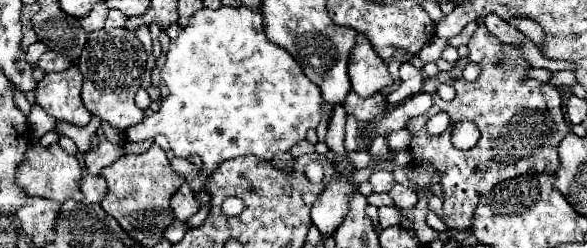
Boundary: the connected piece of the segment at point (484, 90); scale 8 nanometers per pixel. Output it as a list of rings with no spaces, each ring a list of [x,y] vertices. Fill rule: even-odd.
[[[479,25],[479,29],[475,31],[475,35],[469,41],[469,61],[481,65],[483,73],[475,83],[467,83],[461,77],[461,69],[463,67],[453,67],[449,71],[441,71],[437,77],[429,77],[423,83],[423,91],[433,95],[433,105],[431,109],[421,115],[421,117],[413,117],[407,123],[407,131],[411,133],[411,145],[409,145],[409,153],[413,153],[413,165],[429,165],[435,169],[435,173],[441,179],[441,199],[443,199],[443,221],[455,231],[461,229],[469,229],[473,225],[473,213],[475,207],[479,203],[479,197],[489,193],[489,189],[493,189],[497,183],[501,183],[503,179],[511,179],[517,175],[525,175],[525,173],[555,173],[559,169],[559,155],[557,155],[557,147],[559,143],[565,139],[565,135],[571,131],[563,119],[563,109],[561,109],[561,95],[557,91],[557,87],[553,83],[539,83],[535,79],[529,77],[529,61],[525,61],[521,45],[499,45],[497,37],[489,33],[489,29],[485,25]],[[497,57],[503,57],[505,63],[503,67],[497,67],[495,61]],[[439,83],[447,83],[455,89],[455,99],[445,103],[437,97],[435,89]],[[439,111],[447,111],[451,117],[451,125],[445,133],[441,135],[429,135],[425,129],[425,123],[431,115],[439,113]],[[461,121],[473,121],[477,125],[477,129],[481,131],[481,139],[473,149],[467,151],[459,151],[455,149],[455,145],[451,143],[451,129],[455,129],[457,123]]]

